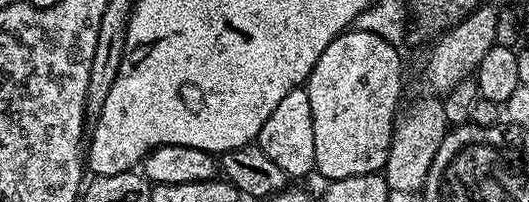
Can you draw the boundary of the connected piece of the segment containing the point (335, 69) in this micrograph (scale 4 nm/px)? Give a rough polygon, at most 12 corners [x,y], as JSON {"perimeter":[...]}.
{"perimeter":[[351,28],[304,88],[326,180],[385,171],[395,43]]}

